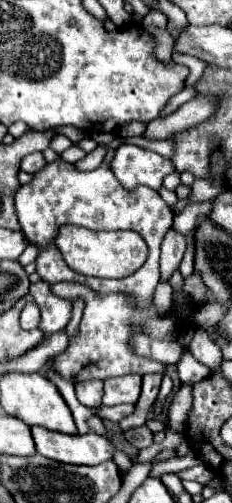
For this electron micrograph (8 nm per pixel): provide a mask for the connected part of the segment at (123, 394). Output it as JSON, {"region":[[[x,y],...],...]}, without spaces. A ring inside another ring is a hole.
{"region":[[[123,375],[111,377],[105,381],[103,405],[119,405],[119,403],[137,403],[141,395],[141,375]]]}

